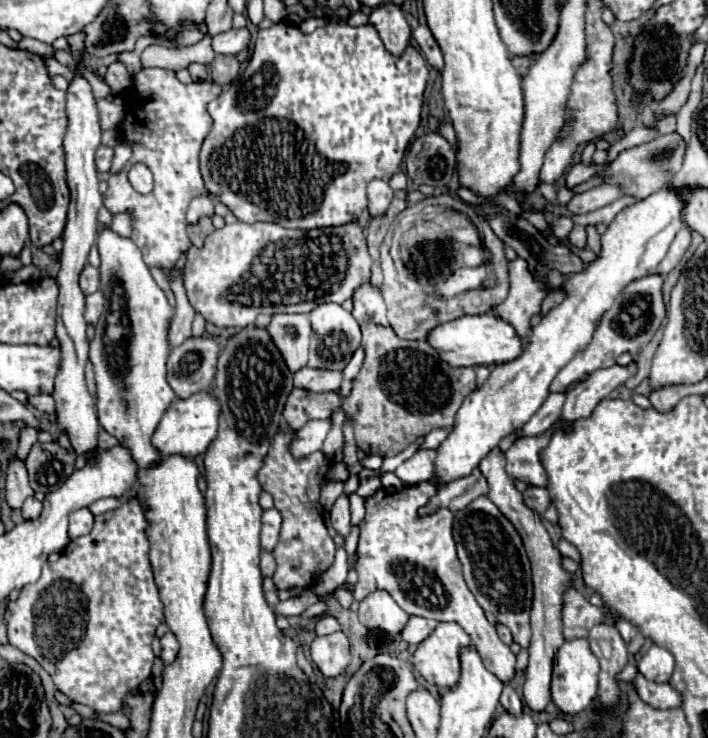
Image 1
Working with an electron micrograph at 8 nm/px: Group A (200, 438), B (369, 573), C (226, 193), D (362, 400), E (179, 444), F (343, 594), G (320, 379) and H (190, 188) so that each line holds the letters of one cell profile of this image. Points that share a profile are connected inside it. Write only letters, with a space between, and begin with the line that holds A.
A E
B
C
D
F
G
H

